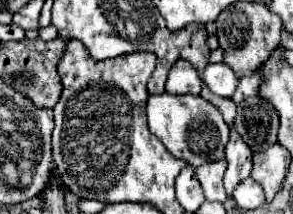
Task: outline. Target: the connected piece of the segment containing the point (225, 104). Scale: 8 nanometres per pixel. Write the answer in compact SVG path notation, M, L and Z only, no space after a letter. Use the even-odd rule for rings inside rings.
M202 83L202 93L200 93L206 101L210 101L220 113L222 113L222 117L224 117L224 121L228 123L228 125L232 125L234 123L234 115L236 115L236 103L232 101L232 99L226 99L226 97L220 97L220 95L216 95L216 93L212 93L208 87L206 87L206 83Z

